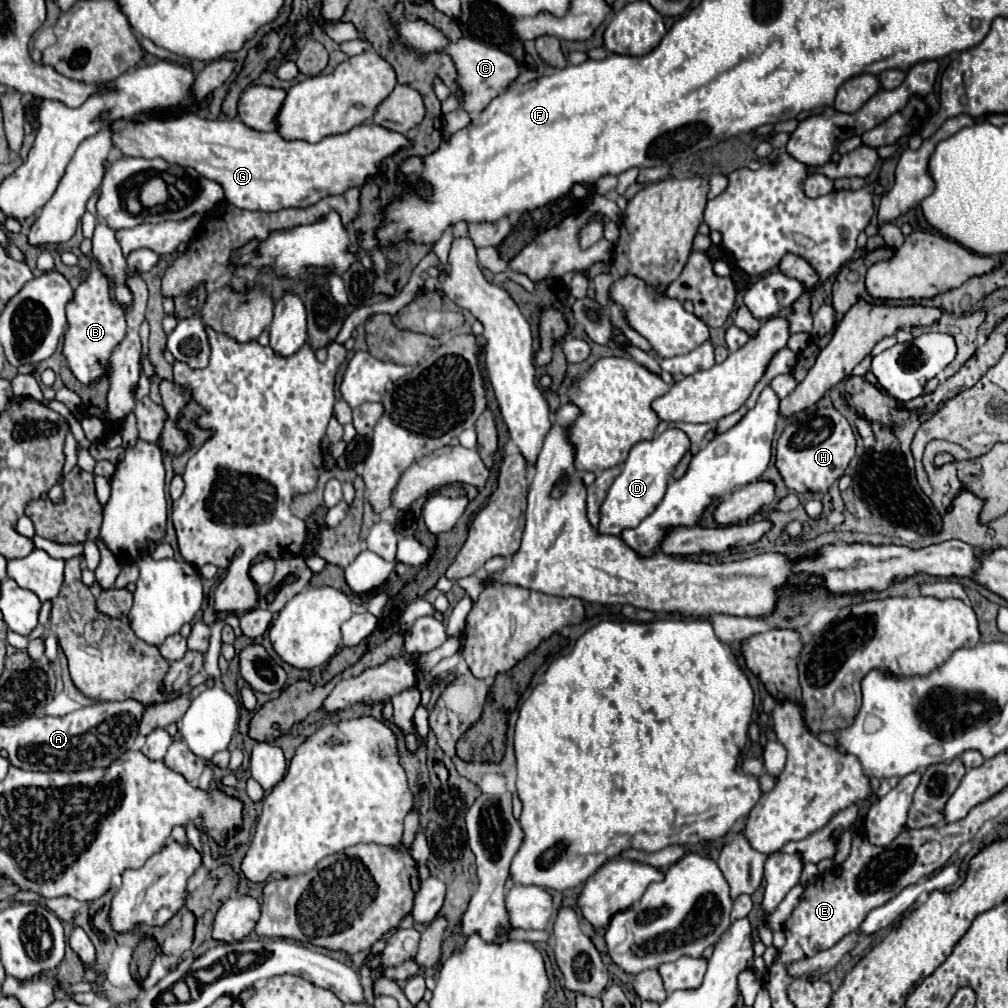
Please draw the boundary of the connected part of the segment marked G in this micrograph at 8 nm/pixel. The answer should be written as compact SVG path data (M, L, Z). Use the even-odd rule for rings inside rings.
M170 113L170 117L152 117L144 123L134 123L128 119L114 121L114 147L122 149L128 157L144 157L144 159L164 159L170 165L192 167L198 175L212 179L222 185L228 203L248 209L248 211L280 211L286 207L308 207L318 203L328 195L342 195L350 187L364 185L368 175L378 173L378 165L396 153L400 147L410 147L410 141L402 133L392 133L372 121L366 121L346 133L324 137L318 143L308 141L286 141L276 131L262 133L246 127L240 119L222 119L210 121L200 119L194 113Z

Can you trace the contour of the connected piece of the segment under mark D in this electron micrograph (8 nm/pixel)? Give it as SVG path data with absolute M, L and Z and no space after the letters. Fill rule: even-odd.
M676 427L666 429L664 433L648 439L648 441L636 443L632 447L628 459L624 461L622 473L614 479L614 483L602 503L602 517L600 517L598 533L620 535L622 529L636 527L648 513L652 513L654 507L662 501L662 497L666 493L666 485L668 485L672 471L676 469L676 465L680 463L680 459L686 455L688 449L690 449L688 435Z

